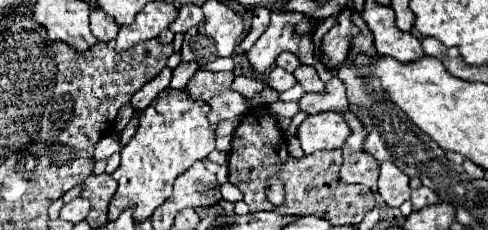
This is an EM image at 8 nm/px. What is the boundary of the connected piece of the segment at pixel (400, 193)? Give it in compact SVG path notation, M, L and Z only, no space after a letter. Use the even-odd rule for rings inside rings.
M383 163L379 173L379 195L389 207L401 207L411 195L409 177L393 163Z

